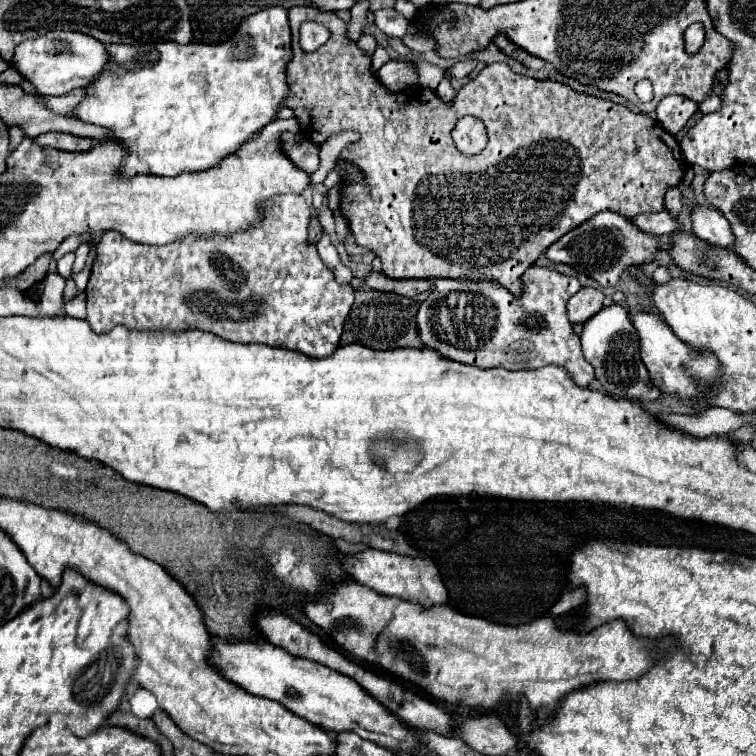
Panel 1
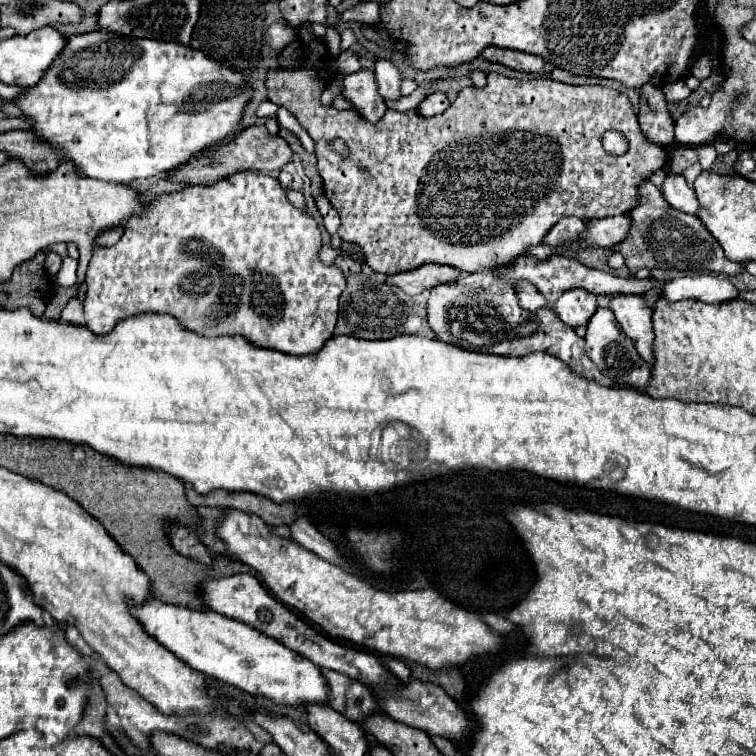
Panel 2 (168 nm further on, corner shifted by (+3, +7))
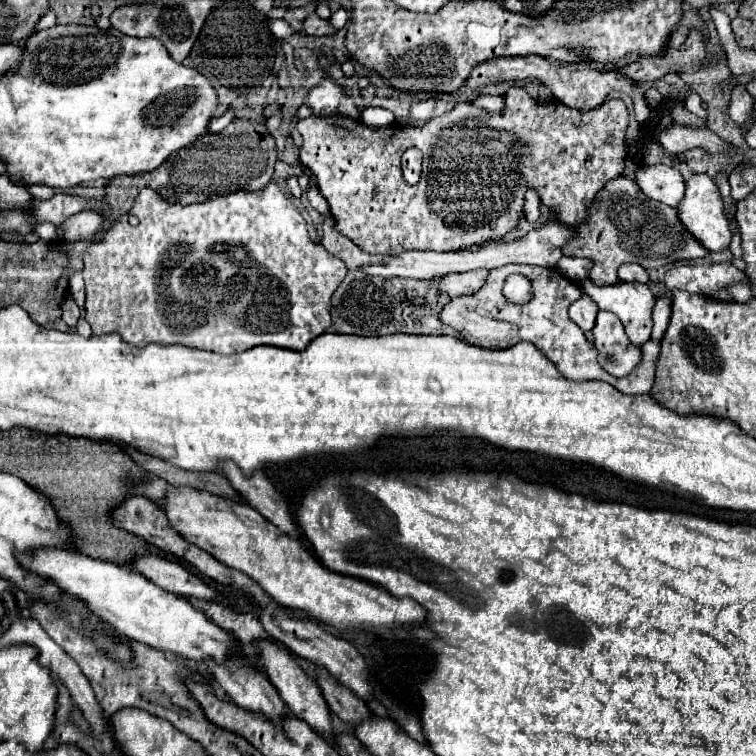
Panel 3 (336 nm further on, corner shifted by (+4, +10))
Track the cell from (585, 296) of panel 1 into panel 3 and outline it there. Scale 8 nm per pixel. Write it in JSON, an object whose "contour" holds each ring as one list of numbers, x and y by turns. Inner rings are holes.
{"contour":[[582,294,576,302,570,304,568,308,568,314,570,314,570,320,574,320,582,330,592,330,594,328,594,318,596,318,596,312,598,312,598,306,596,302]]}

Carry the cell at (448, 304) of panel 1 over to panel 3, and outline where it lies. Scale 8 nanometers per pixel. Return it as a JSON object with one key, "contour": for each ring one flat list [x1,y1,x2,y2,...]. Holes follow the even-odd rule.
{"contour":[[506,264,500,268,490,270,486,282,482,288,468,296,458,296,450,300,440,310,440,320,458,330,462,340,480,348,510,348,518,342,532,342,538,346,554,364,556,368,570,380,602,380,612,384,624,394,644,394,654,384,654,358,658,356,660,342,650,340,642,346,642,366,628,374,626,378,614,378,606,374,598,362,596,362,596,350,586,340,584,332,578,324,574,324,568,318,568,306,570,302,578,300,582,296,582,288,578,282,562,276,556,268,544,268,544,266,530,266,530,264],[520,272,532,280,532,300,528,304,510,304,502,296,502,284,508,274]]}

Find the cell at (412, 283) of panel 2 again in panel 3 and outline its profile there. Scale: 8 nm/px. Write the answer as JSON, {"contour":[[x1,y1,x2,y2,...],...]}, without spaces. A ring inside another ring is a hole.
{"contour":[[472,270,472,272,446,274,436,284,438,284,438,288,442,292,446,292,452,298,456,298,456,296,470,294,470,292,478,290,478,286,482,286,482,282,486,280,486,274,488,274,488,270]]}

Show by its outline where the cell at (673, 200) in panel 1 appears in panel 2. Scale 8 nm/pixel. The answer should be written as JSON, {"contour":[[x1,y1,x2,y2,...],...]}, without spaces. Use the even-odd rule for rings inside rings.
{"contour":[[643,181,637,189,637,207,627,211,627,217,631,219,631,229,627,237,611,247,613,251,619,251,625,259,625,265,631,273,639,271,641,267,647,269,681,269,681,271,715,271,725,275,737,275,743,271,741,263,729,261,723,255,721,245,711,237,711,233,705,229,705,225,695,215,685,215,667,201,663,201,661,191,651,183]]}

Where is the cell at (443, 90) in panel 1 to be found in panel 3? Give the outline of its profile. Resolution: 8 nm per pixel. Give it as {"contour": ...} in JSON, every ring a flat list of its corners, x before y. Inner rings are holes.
{"contour":[[428,98,428,100,420,100,420,102,414,102,410,112,412,112,412,118,414,120,428,120,432,118,432,112,436,108,436,100,434,98]]}

